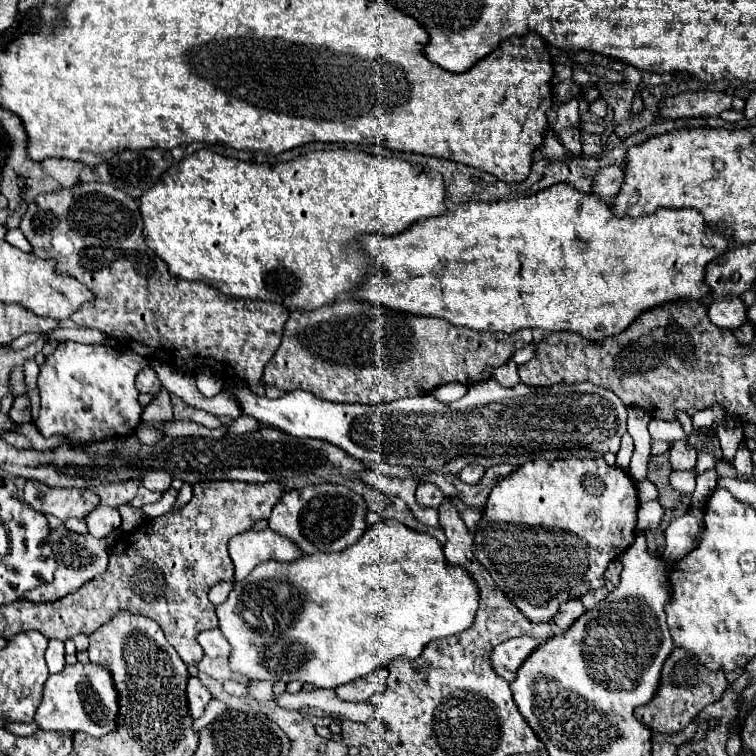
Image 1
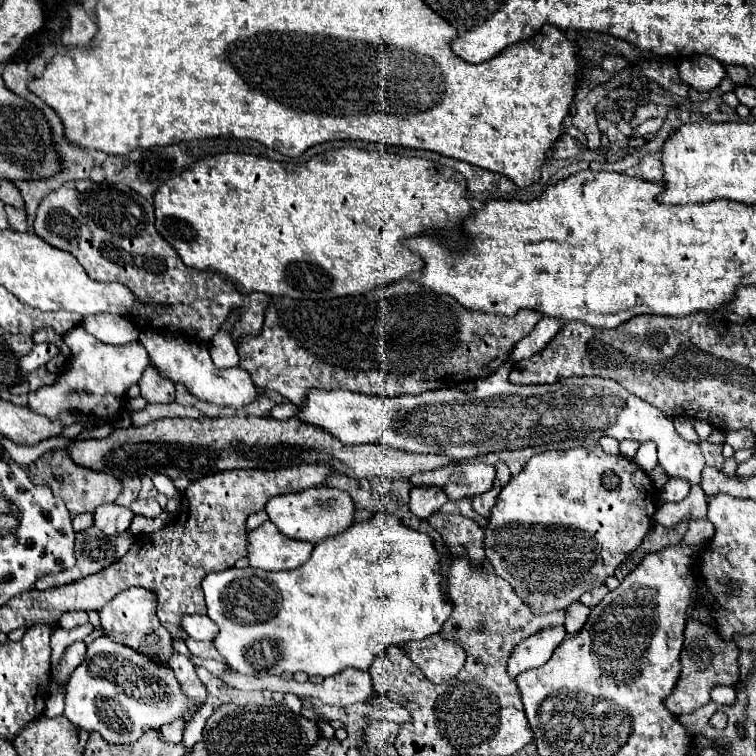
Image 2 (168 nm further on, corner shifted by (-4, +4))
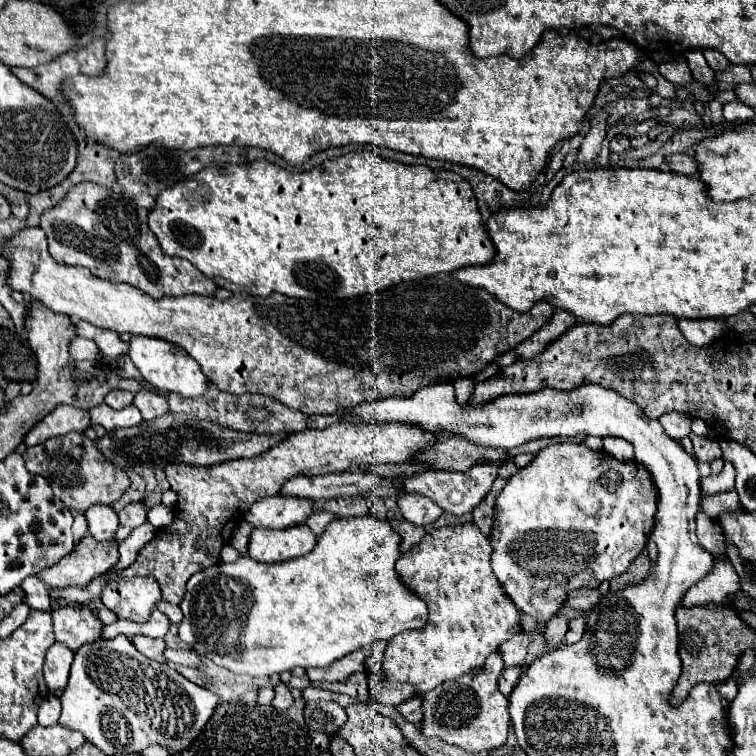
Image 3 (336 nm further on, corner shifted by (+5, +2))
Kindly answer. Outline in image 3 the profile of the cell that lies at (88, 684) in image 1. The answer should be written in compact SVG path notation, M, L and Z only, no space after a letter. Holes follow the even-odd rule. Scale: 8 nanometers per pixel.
M116 636L112 640L94 642L92 646L82 646L76 652L70 670L70 680L60 702L62 712L58 722L66 728L80 732L86 742L98 746L104 754L138 754L140 750L152 744L164 746L170 754L176 754L186 750L196 740L200 730L216 712L220 696L186 680L168 664L146 658L132 646L132 642L128 642L126 636Z

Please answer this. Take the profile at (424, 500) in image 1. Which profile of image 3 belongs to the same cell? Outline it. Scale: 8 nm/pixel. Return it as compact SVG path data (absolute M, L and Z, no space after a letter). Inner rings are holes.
M416 492L400 494L398 506L402 510L402 516L416 526L434 524L444 514L444 510L440 510L438 504L434 504L430 498L422 496L422 494L416 494Z

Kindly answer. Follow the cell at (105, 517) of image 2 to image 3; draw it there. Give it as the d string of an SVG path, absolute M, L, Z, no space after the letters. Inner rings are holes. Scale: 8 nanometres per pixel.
M96 504L88 508L84 514L88 520L88 530L98 542L110 542L114 538L118 528L118 516L110 506Z

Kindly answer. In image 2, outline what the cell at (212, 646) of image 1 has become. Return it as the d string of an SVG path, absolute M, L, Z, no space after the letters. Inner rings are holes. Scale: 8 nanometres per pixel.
M201 614L185 616L183 626L187 628L187 634L193 640L201 640L201 642L213 642L215 636L219 634L217 624L213 624L213 620L209 616L201 616Z

